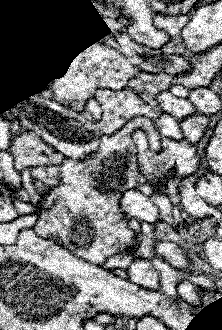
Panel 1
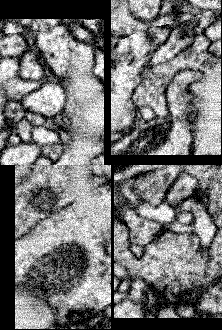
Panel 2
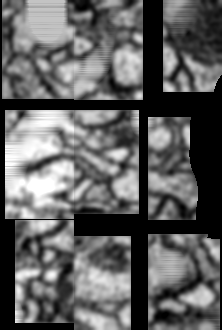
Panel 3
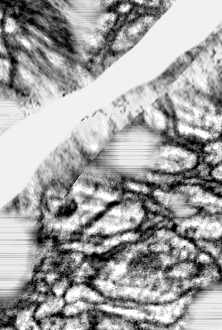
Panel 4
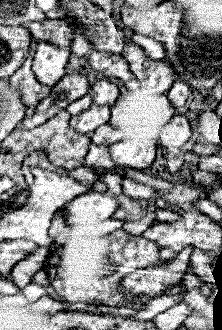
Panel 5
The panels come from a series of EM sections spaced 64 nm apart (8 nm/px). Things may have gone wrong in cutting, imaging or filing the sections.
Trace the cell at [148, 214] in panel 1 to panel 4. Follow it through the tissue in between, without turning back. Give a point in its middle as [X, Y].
[122, 217]

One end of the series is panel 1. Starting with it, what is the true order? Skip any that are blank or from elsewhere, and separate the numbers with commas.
1, 2, 5, 4, 3

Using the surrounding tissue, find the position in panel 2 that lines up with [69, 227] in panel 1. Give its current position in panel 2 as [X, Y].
[23, 205]

